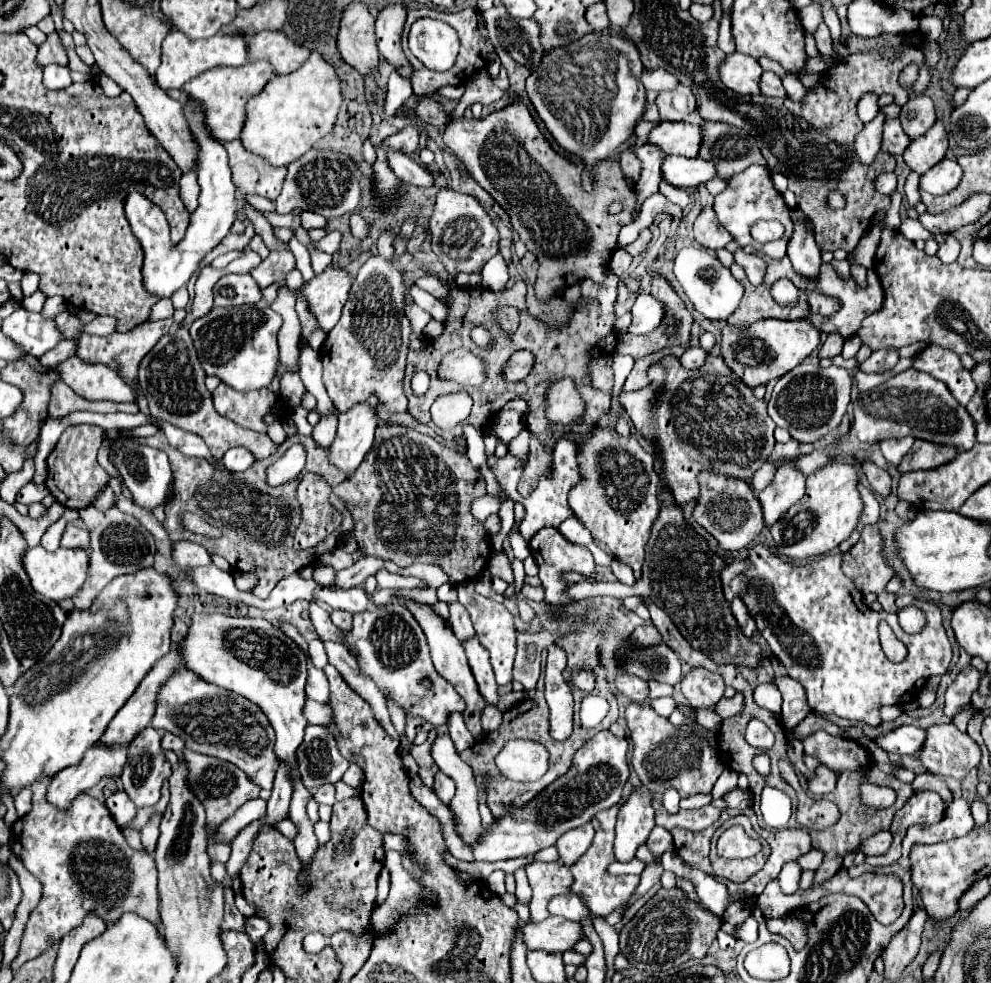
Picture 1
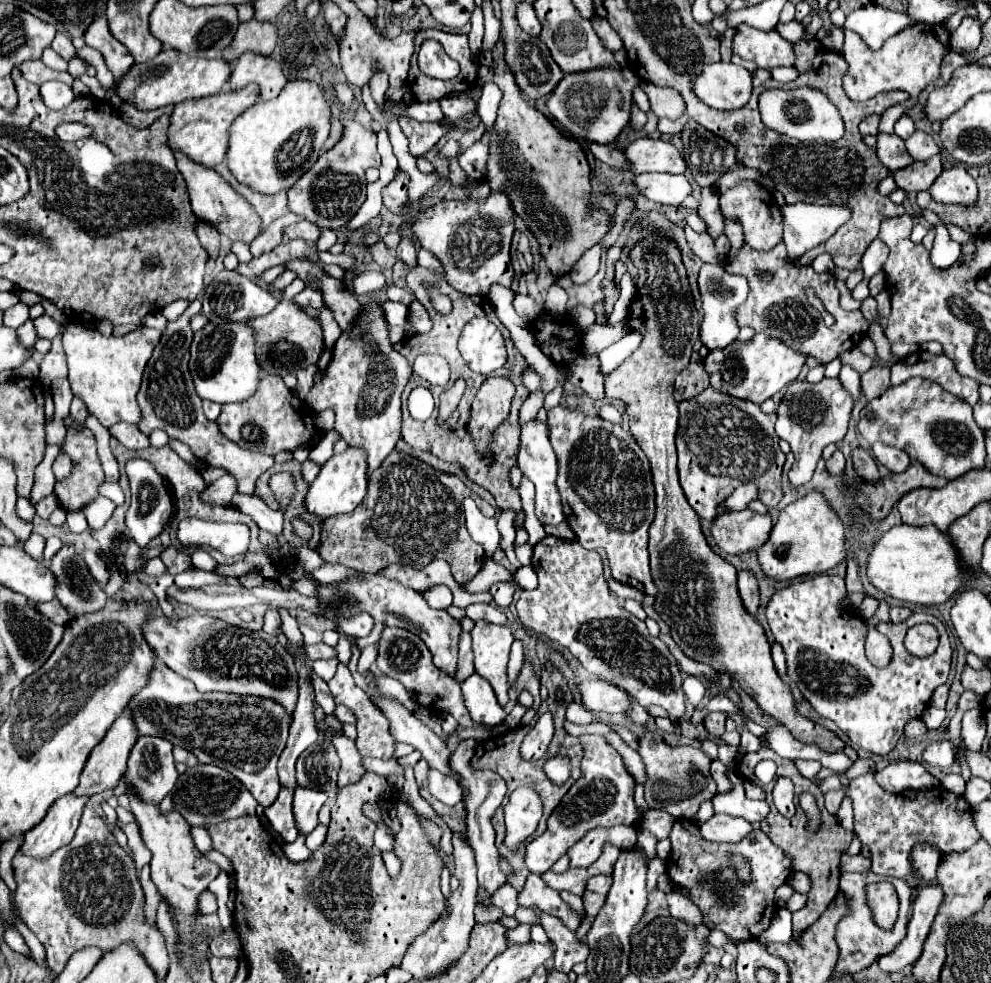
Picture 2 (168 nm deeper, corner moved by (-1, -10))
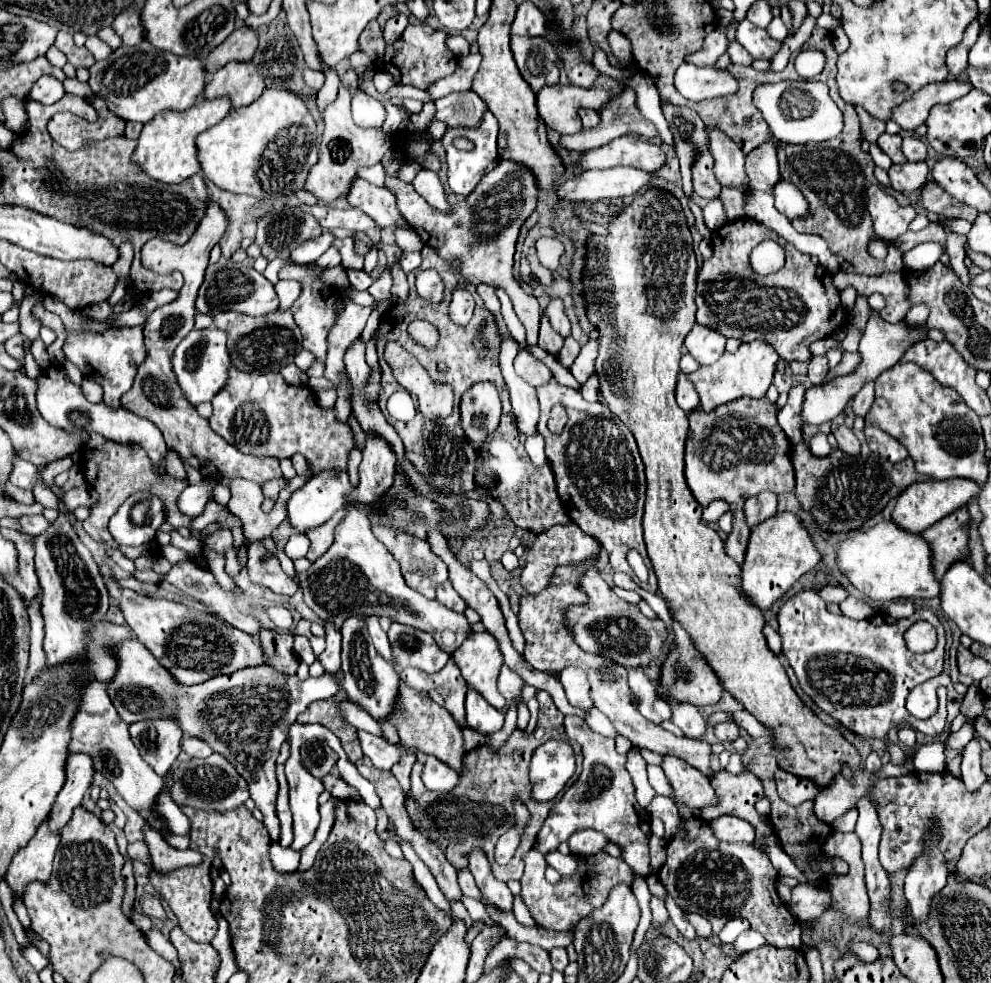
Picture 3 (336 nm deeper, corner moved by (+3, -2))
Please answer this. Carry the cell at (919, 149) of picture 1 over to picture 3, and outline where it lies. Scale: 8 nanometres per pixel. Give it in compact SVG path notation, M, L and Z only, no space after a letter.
M925 161L905 163L905 165L891 165L891 169L889 169L891 187L895 191L901 191L901 193L911 193L911 191L925 185L927 173L929 173L929 169L927 169Z

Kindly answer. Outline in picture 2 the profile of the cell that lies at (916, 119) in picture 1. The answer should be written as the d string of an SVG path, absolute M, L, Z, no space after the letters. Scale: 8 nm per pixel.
M915 131L907 141L907 151L915 161L925 161L931 159L933 155L939 153L939 145L935 143L935 139L923 131Z

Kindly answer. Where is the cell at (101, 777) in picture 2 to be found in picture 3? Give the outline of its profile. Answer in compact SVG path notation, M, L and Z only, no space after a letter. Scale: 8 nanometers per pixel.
M85 753L69 755L67 759L67 781L63 789L59 791L51 815L49 825L53 831L61 831L65 823L71 819L71 813L77 805L81 805L81 799L85 791L91 787L91 781L95 777L95 765L93 759Z

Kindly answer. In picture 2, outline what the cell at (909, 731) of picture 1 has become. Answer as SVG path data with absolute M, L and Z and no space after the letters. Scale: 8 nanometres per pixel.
M941 741L941 743L931 743L925 751L923 751L923 759L929 765L935 767L949 767L955 763L955 751L957 747L951 741Z

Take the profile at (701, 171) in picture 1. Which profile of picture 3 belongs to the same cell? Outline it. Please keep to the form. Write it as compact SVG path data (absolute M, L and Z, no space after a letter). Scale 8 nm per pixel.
M613 167L601 171L583 171L577 177L563 181L557 187L557 197L563 201L597 201L605 197L635 195L643 187L651 185L653 173L633 167Z

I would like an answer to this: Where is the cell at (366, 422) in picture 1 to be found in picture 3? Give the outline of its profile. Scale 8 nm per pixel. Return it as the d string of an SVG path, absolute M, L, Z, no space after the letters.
M323 471L323 475L313 475L291 495L287 503L289 523L299 531L323 525L347 503L351 491L353 485L349 483L347 471Z

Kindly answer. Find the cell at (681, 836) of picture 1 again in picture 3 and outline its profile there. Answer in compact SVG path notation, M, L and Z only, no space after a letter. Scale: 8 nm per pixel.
M687 819L683 829L685 833L677 833L667 843L667 861L659 871L661 883L675 897L677 905L709 919L713 935L719 935L727 921L743 917L751 923L751 929L767 939L767 943L799 949L801 931L797 919L793 919L777 895L779 873L769 857L753 843L717 841L703 819Z

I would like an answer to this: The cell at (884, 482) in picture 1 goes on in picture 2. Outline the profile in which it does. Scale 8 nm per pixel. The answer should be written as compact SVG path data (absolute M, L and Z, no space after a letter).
M857 447L857 449L853 449L851 459L853 459L855 471L857 471L861 477L865 477L865 479L869 479L869 481L877 481L877 479L881 477L879 471L877 471L877 463L875 463L875 459L871 457L869 451Z

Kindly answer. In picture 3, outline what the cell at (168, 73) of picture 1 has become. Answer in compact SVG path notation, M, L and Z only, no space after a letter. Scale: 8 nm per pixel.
M141 41L135 47L121 45L105 61L95 63L91 69L91 89L107 101L107 107L125 121L147 123L163 109L185 111L193 107L201 95L207 81L207 71L203 71L203 61L199 59L179 59L169 51L159 51L151 43Z

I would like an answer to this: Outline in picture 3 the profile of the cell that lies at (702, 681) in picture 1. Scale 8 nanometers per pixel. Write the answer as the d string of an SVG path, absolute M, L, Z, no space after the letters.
M727 721L727 723L715 725L713 727L713 733L715 733L717 739L721 739L721 743L727 743L729 745L735 737L739 737L739 727L737 725L729 725L729 721Z

